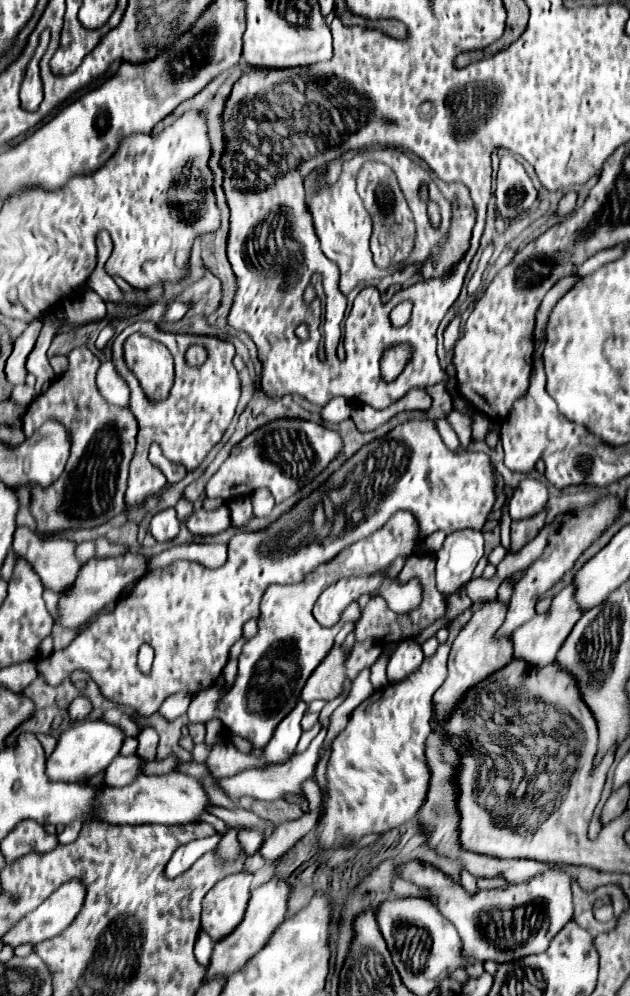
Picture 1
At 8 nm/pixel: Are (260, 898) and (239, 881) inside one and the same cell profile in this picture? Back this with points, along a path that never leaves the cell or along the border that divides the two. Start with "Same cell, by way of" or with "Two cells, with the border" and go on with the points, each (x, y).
Two cells, with the border (215, 943), (235, 931), (236, 926), (243, 920), (252, 888)

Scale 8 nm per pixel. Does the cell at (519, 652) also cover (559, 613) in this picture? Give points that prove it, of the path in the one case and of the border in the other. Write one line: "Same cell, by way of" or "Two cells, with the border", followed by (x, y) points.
Same cell, by way of (532, 653)

